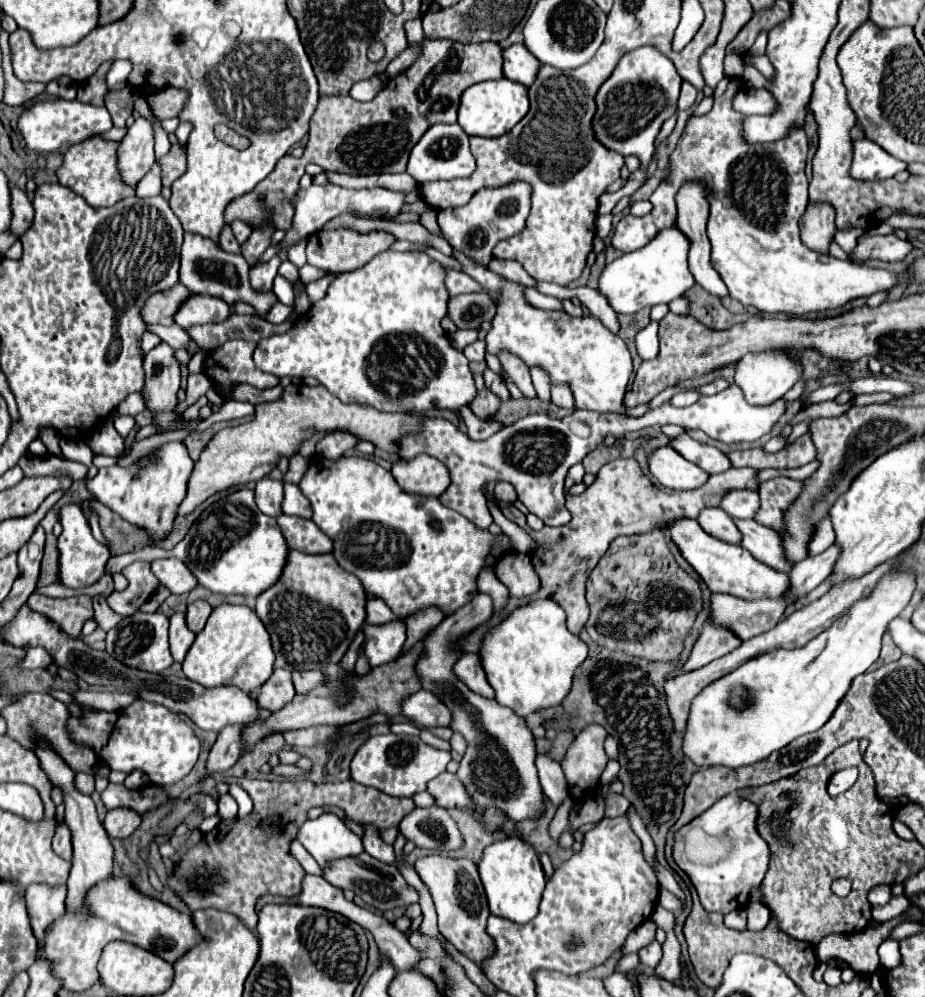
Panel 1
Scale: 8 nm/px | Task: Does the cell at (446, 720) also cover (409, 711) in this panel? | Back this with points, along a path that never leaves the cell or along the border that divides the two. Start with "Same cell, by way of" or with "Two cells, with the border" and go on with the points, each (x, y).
Same cell, by way of (427, 709)

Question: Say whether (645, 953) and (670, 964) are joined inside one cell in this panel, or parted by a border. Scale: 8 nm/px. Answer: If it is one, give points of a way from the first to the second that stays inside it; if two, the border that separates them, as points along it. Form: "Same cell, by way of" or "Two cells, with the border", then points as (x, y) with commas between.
Two cells, with the border (652, 971), (653, 969), (656, 969), (656, 966), (658, 966), (660, 960), (662, 959), (662, 945)

